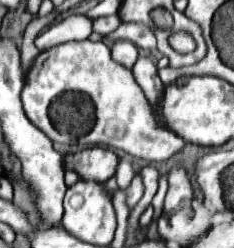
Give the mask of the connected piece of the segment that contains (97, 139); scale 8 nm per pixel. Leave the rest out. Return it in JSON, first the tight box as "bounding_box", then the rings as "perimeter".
{"bounding_box":[21,40,183,164],"perimeter":[[[73,40],[73,42],[65,42],[59,46],[53,46],[51,50],[41,52],[35,58],[35,64],[27,74],[27,82],[21,92],[21,100],[23,100],[23,110],[25,110],[27,118],[41,132],[45,132],[45,136],[49,136],[51,142],[71,144],[71,146],[79,146],[79,148],[105,144],[109,148],[123,150],[135,158],[147,160],[151,164],[165,162],[167,158],[171,158],[183,150],[183,140],[179,136],[175,136],[171,130],[167,130],[165,126],[157,124],[157,118],[153,118],[155,114],[149,112],[151,106],[147,104],[145,94],[133,80],[131,70],[125,68],[123,64],[115,62],[111,58],[111,50],[101,40],[99,42]]]}

